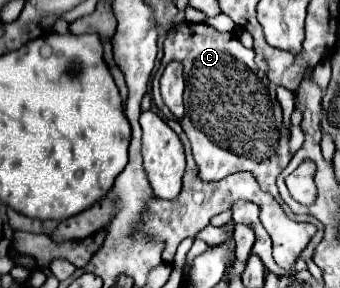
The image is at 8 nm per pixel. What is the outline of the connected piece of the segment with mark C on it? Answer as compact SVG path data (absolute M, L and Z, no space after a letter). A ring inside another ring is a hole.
M182 22L174 28L170 28L166 40L164 40L164 58L162 66L158 70L158 78L166 64L170 60L178 60L184 66L184 108L186 114L180 118L180 124L184 132L190 138L192 144L192 154L200 170L202 180L222 180L226 174L234 174L238 170L250 172L262 190L272 194L276 202L280 202L280 194L276 188L276 176L280 170L284 170L292 158L288 150L288 140L290 140L290 130L282 122L282 108L276 100L276 90L266 78L266 74L256 66L254 62L254 50L244 48L242 42L238 40L236 34L222 34L210 24L194 24L194 22ZM230 142L240 142L240 148L232 148Z

